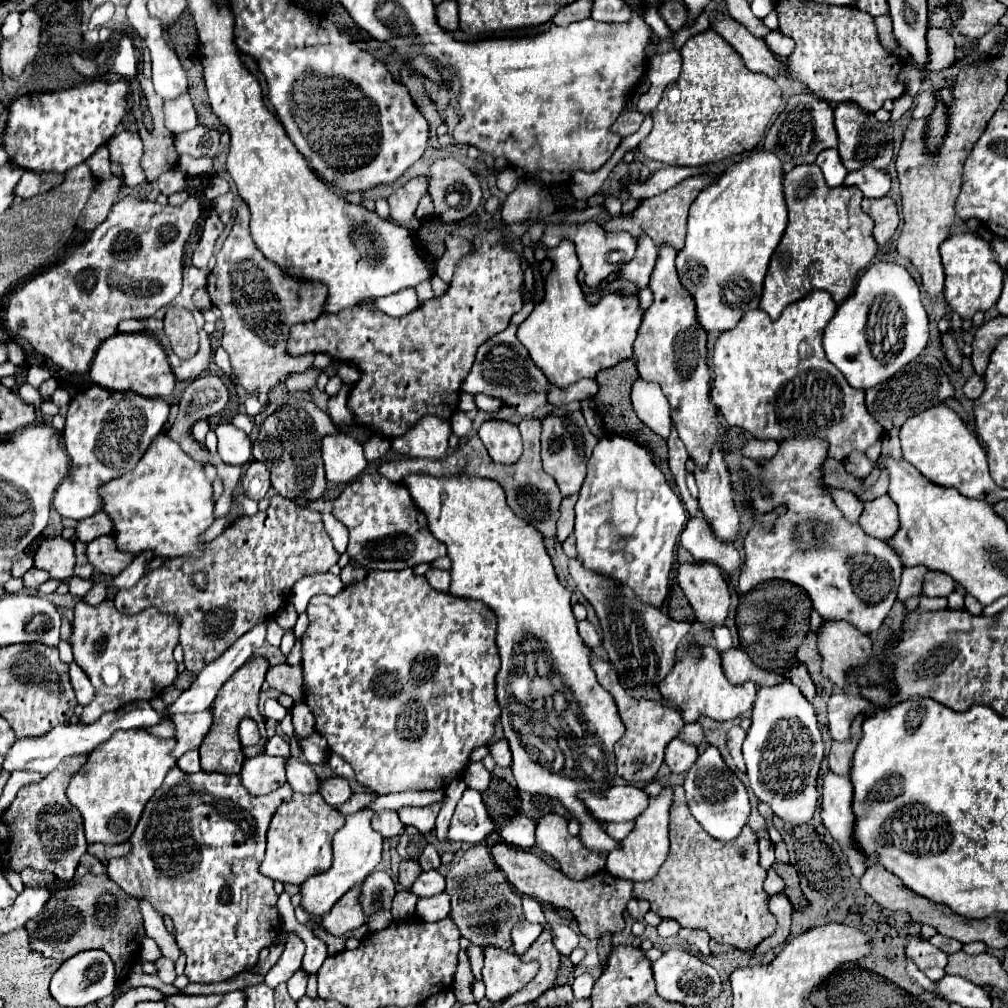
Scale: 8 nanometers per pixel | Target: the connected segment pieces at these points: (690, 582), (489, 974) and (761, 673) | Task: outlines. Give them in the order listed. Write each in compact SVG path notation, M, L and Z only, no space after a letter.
M680 564L678 582L696 612L698 622L712 630L714 626L724 626L730 606L730 590L724 576L714 564Z
M494 946L484 948L482 980L486 984L486 998L496 1004L524 988L538 972L536 962L522 962L510 950Z
M730 648L722 652L722 668L732 684L754 682L756 686L776 686L788 680L782 674L774 674L756 666L740 648Z

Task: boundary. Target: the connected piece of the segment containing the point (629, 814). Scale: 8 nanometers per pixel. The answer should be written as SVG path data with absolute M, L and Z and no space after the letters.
M612 786L602 794L580 794L590 814L604 822L636 820L646 808L650 796L638 786Z

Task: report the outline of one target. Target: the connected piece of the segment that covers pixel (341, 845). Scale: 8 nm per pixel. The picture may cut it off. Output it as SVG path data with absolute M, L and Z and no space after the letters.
M368 808L348 814L344 828L340 828L334 836L334 862L332 862L330 870L308 878L300 886L302 906L306 908L308 914L320 916L320 914L328 912L340 896L344 896L350 888L360 884L368 874L372 874L374 868L378 866L378 862L382 860L382 836L372 830L372 826L370 826L372 816L374 816L374 812Z

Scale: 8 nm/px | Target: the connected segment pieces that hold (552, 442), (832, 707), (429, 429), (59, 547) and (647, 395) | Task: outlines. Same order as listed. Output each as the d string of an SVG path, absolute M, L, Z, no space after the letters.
M572 412L570 416L544 416L542 418L542 464L544 472L550 474L558 486L562 496L572 496L580 492L580 486L586 476L586 460L598 444L598 436L594 436L580 412Z
M836 690L828 700L828 726L834 740L844 742L850 736L850 724L856 714L862 712L874 714L882 707L858 694L846 694Z
M424 416L424 420L420 420L404 436L392 440L392 450L406 458L440 460L448 450L450 434L450 422L438 420L436 416Z
M62 536L44 540L34 554L34 566L46 570L54 580L72 578L76 566L74 544L70 540L64 540Z
M636 380L632 386L632 406L638 418L652 428L654 432L668 438L672 422L670 422L670 406L666 396L662 394L658 384L650 384L644 380Z

